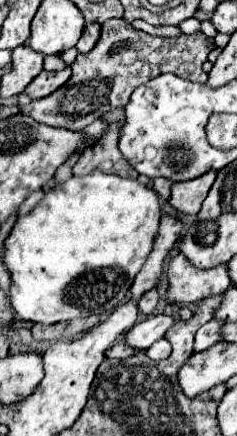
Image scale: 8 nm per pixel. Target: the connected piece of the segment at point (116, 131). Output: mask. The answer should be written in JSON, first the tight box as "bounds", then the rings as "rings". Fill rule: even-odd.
{"bounds":[72,108,138,178],"rings":[[[124,108],[106,112],[102,116],[102,120],[106,122],[104,136],[98,142],[84,148],[80,160],[72,168],[74,174],[80,176],[80,174],[88,174],[92,170],[102,170],[108,174],[118,174],[122,178],[138,178],[138,172],[134,172],[134,168],[130,168],[130,164],[124,160],[122,152],[118,150]]]}

